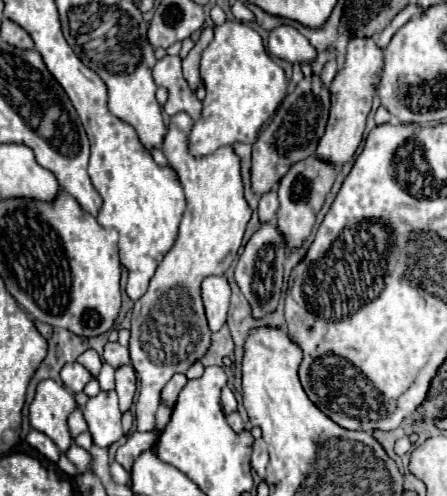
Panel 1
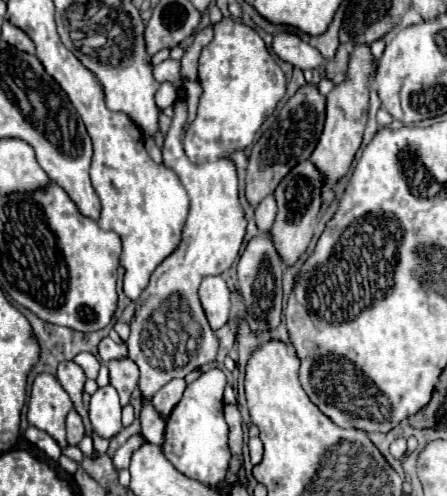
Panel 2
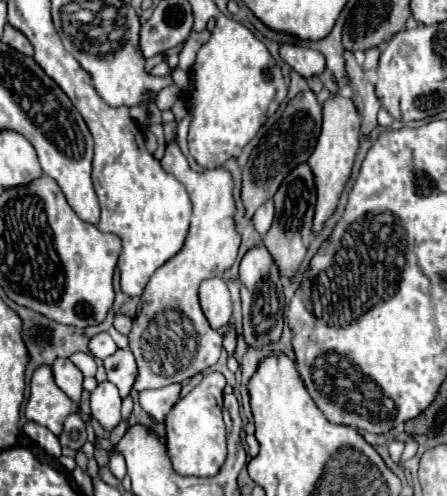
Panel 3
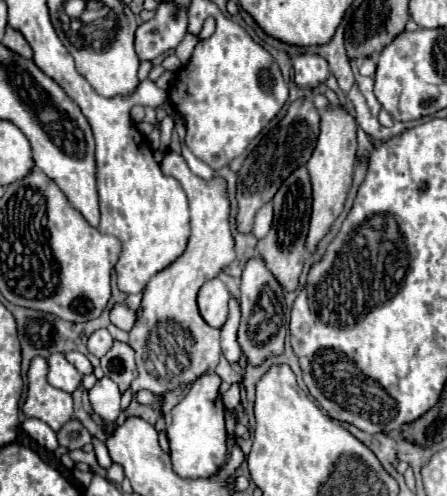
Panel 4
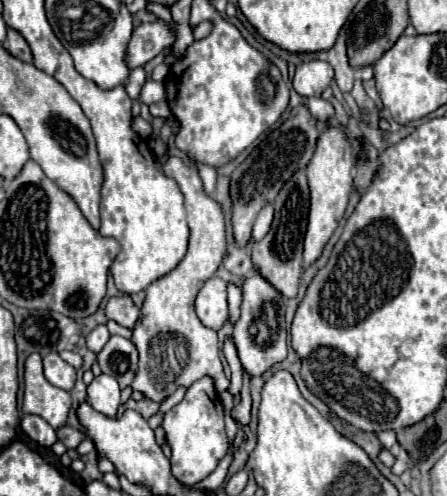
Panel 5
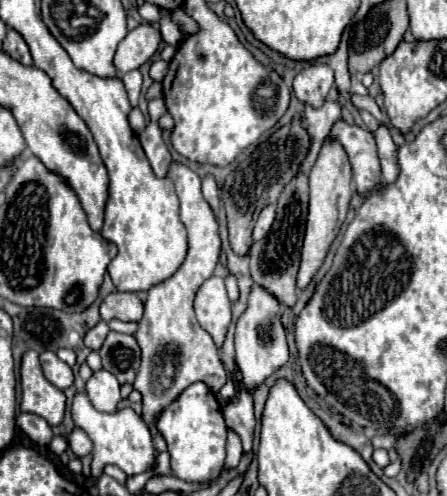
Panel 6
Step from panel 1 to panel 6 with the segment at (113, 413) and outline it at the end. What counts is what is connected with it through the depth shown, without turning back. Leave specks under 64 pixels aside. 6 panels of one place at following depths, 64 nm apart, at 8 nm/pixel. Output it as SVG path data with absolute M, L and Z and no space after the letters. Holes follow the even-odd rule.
M106 370L94 372L92 378L86 382L86 394L92 406L100 412L116 412L120 402L120 384L116 376Z

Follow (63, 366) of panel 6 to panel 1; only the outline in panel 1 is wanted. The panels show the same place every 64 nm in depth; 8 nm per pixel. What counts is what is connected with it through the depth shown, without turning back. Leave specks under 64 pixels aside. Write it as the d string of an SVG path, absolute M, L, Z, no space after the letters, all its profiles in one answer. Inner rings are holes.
M72 362L72 364L66 364L60 372L62 376L62 382L66 388L70 388L72 392L82 392L84 386L92 380L92 374L78 362Z

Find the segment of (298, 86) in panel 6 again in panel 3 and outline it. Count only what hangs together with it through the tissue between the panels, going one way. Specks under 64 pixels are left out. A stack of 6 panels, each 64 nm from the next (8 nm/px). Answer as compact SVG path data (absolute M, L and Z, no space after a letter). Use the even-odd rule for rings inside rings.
M280 44L280 58L286 60L304 78L322 74L322 70L326 68L326 60L318 50L298 44Z

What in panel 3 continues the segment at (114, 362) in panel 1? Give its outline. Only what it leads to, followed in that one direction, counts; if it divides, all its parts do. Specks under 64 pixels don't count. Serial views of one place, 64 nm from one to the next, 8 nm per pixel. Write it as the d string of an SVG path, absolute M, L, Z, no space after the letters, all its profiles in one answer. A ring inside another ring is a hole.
M102 332L102 334L98 334L98 336L94 336L92 340L90 340L90 352L96 356L96 358L108 358L108 356L112 356L114 352L118 350L118 346L114 344L114 340L110 338L110 334L108 332Z

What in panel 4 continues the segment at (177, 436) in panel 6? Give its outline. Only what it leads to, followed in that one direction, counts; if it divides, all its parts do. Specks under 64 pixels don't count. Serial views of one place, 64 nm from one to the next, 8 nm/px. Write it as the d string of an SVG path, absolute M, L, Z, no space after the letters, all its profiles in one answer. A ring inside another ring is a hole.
M208 372L200 376L184 400L176 404L166 414L166 434L170 442L170 456L172 468L178 476L184 478L200 478L212 476L222 466L228 444L226 444L226 428L224 428L224 404L220 396L222 378L216 372Z

